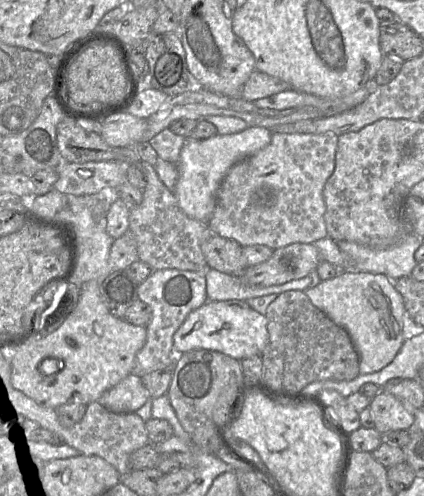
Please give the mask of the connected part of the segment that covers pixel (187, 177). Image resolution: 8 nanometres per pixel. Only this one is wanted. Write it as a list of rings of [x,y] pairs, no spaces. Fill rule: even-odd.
[[[248,127],[235,134],[217,134],[205,140],[186,139],[177,164],[178,180],[173,193],[180,209],[188,217],[207,223],[215,208],[217,191],[229,169],[266,147],[271,139],[272,132],[261,127]]]

